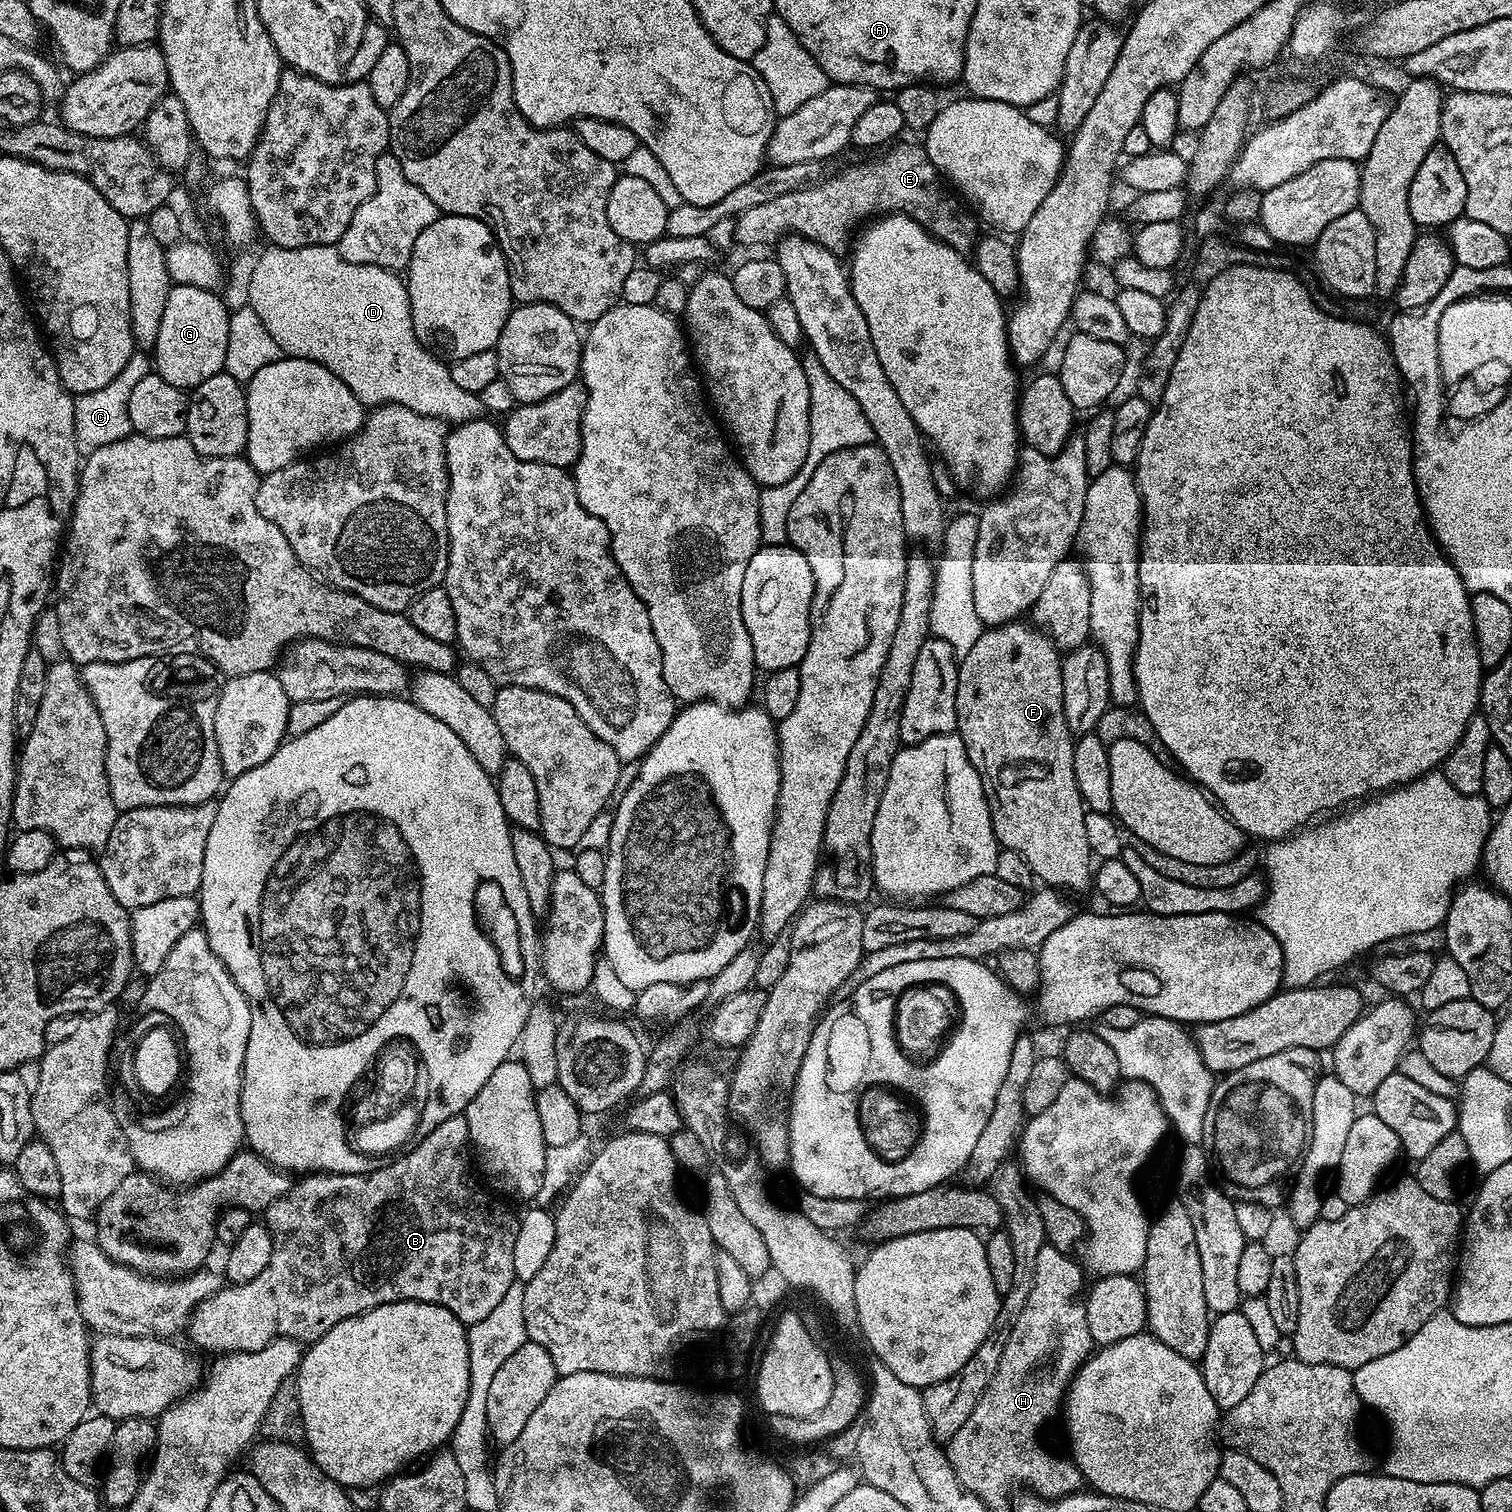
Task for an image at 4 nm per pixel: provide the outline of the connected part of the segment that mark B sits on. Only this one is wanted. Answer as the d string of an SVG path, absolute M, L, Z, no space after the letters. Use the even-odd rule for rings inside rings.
M453 1114L447 1116L442 1123L437 1128L431 1129L421 1139L417 1139L415 1143L411 1145L410 1150L405 1151L397 1160L392 1160L389 1164L384 1164L381 1168L376 1168L373 1170L365 1170L362 1174L342 1174L337 1176L335 1174L308 1174L304 1181L300 1185L289 1187L288 1193L284 1196L279 1196L278 1199L273 1202L271 1206L263 1209L262 1220L263 1223L268 1225L270 1234L272 1235L272 1253L270 1254L270 1262L266 1266L266 1270L262 1270L262 1274L258 1274L258 1278L254 1278L254 1282L246 1282L245 1284L240 1284L237 1286L229 1287L227 1290L221 1290L216 1293L216 1295L211 1296L209 1300L203 1300L202 1303L196 1305L190 1313L190 1319L192 1319L192 1340L200 1348L205 1348L206 1351L216 1352L220 1354L235 1354L238 1352L257 1352L266 1347L266 1345L272 1343L273 1340L299 1340L301 1342L311 1342L316 1340L322 1334L326 1334L334 1326L338 1326L338 1322L342 1322L346 1318L354 1318L355 1316L361 1316L364 1312L369 1312L371 1308L377 1308L383 1304L389 1304L390 1302L398 1302L399 1300L417 1300L418 1302L426 1302L427 1304L440 1304L446 1310L450 1310L450 1314L454 1314L459 1318L459 1320L466 1326L470 1326L474 1322L482 1322L482 1318L486 1318L486 1314L490 1314L490 1310L494 1310L494 1306L498 1306L498 1301L500 1301L504 1295L506 1295L506 1290L510 1290L510 1286L516 1280L516 1275L514 1274L514 1238L516 1237L516 1230L518 1227L518 1216L517 1213L512 1213L510 1209L504 1204L499 1204L482 1185L476 1181L476 1176L472 1173L472 1156L474 1160L474 1152L470 1147L472 1144L472 1138L470 1136L470 1130L468 1129L468 1124L464 1121L463 1115Z

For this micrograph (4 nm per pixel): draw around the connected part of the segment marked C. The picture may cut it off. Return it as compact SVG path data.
M133 351L132 357L122 366L118 376L112 382L93 392L81 392L75 397L74 406L74 438L81 454L98 450L102 446L110 446L110 442L118 442L131 435L132 423L128 413L128 399L134 386L142 382L142 378L150 375L150 360L143 351Z

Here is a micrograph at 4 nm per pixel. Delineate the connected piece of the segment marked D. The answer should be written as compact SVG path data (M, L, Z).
M331 244L302 246L299 249L268 246L265 249L265 252L252 264L252 277L248 287L248 304L254 310L254 314L258 314L258 318L262 318L262 326L266 326L266 330L270 330L270 338L274 338L274 342L278 342L280 351L284 356L297 356L303 360L313 360L322 366L326 366L326 370L330 370L330 374L342 378L342 382L346 382L346 386L350 386L353 394L368 406L381 403L401 404L424 416L438 416L450 422L475 420L481 415L479 395L462 390L462 386L458 386L458 382L454 382L449 365L447 363L444 365L442 361L435 360L428 353L431 351L416 337L416 332L412 329L412 311L410 310L408 285L401 277L400 280L396 277L399 275L393 269L346 262L346 258L342 258L339 247Z

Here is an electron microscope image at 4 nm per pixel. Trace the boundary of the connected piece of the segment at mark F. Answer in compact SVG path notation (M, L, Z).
M1009 622L993 627L991 630L984 630L975 642L970 652L964 659L959 661L956 673L958 674L958 686L956 687L956 732L962 738L966 746L966 752L970 762L980 771L981 778L984 779L987 791L990 793L990 803L992 805L992 825L997 841L1004 848L1014 850L1022 854L1022 858L1027 862L1029 869L1036 872L1045 880L1048 886L1053 889L1065 890L1064 888L1082 888L1090 882L1090 864L1088 868L1088 856L1090 849L1086 838L1086 826L1084 825L1084 813L1086 805L1083 796L1078 790L1078 782L1074 778L1074 764L1072 762L1072 751L1074 737L1066 726L1064 717L1064 691L1062 690L1062 656L1056 646L1037 630L1031 623Z

